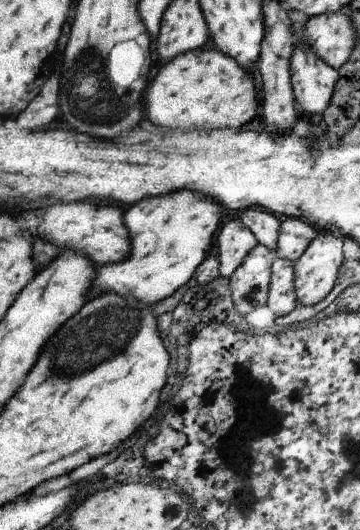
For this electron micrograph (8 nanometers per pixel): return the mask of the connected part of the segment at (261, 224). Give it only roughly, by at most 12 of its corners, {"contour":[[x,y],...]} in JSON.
{"contour":[[259,208],[239,214],[261,246],[275,252],[281,218]]}

